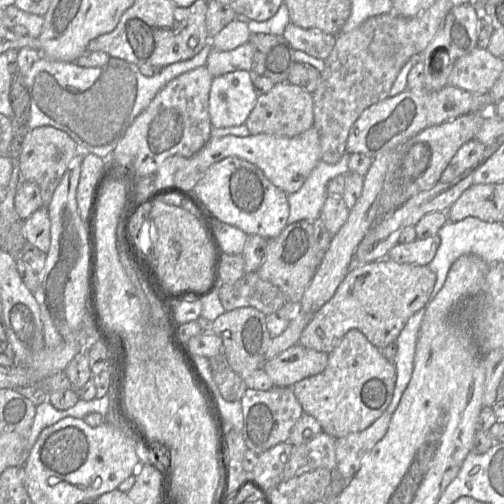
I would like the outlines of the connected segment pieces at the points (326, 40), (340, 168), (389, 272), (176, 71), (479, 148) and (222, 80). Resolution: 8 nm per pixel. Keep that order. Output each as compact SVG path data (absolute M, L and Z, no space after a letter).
M290 23L283 37L294 50L301 50L317 59L326 60L336 43L336 36L317 29L304 29Z
M345 153L336 164L319 161L302 187L288 195L289 216L287 224L301 220L315 221L320 217L327 198L328 182L349 172L349 153Z
M389 258L353 265L334 296L311 318L298 344L329 354L351 329L361 331L378 349L395 342L408 320L432 299L435 273L428 265L397 263Z
M208 43L193 58L167 65L153 77L144 76L136 64L119 58L110 57L108 63L101 67L82 67L75 62L56 61L41 56L23 76L25 87L30 96L27 132L41 126L53 126L66 132L76 142L83 155L92 153L103 159L109 159L128 127L148 107L157 93L181 74L205 66L211 48L211 44Z
M471 139L456 152L440 177L441 182L450 182L471 168L476 168L482 161L493 154L483 143Z
M238 70L214 77L209 92L209 116L215 128L245 124L258 95L250 71Z

